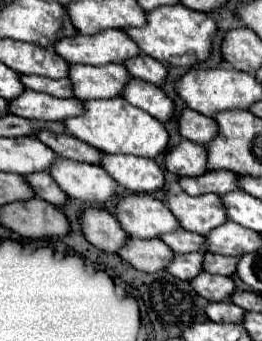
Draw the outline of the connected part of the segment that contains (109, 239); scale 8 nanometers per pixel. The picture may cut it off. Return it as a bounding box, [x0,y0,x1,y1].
[82,208,130,254]

